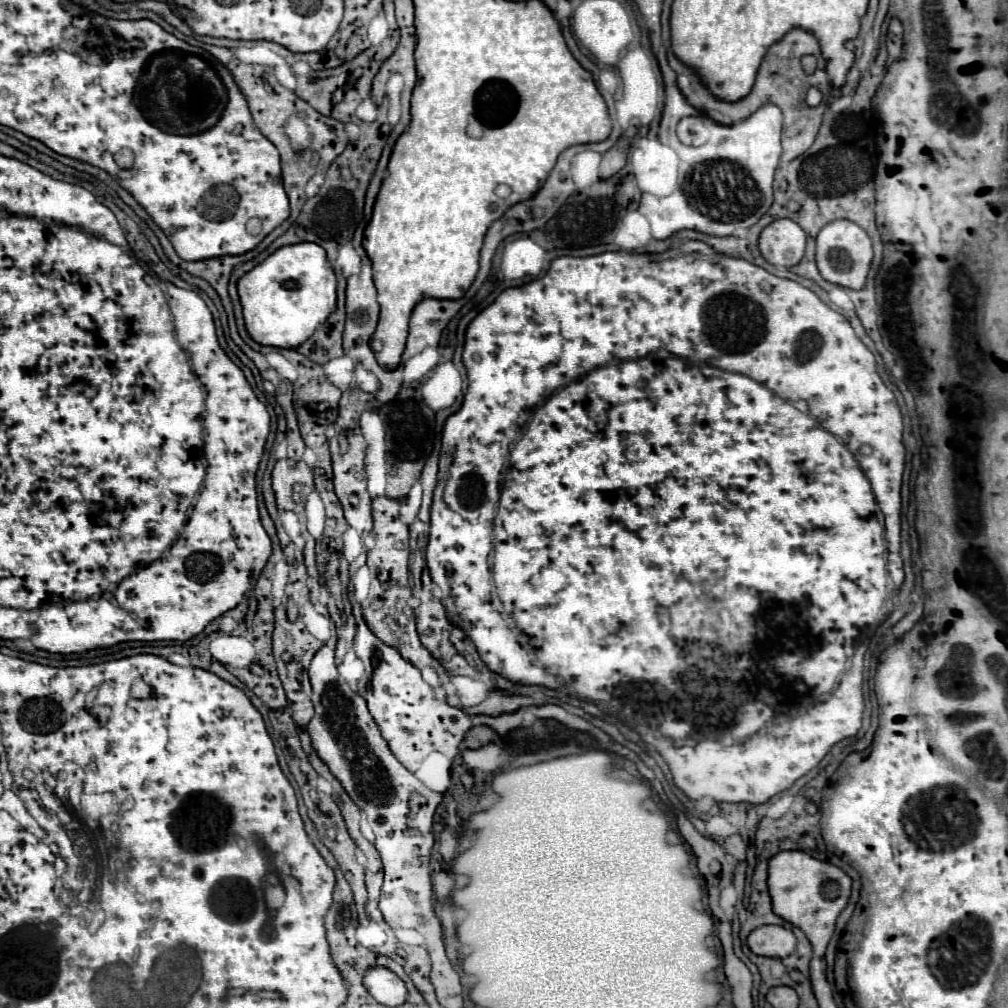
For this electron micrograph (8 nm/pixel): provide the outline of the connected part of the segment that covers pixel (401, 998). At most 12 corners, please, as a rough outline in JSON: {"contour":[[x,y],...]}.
{"contour":[[370,967],[362,979],[382,1005],[406,1001],[404,981],[386,967]]}

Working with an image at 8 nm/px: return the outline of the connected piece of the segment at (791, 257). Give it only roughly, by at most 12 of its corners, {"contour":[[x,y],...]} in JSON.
{"contour":[[776,219],[760,235],[760,253],[794,267],[806,235],[792,219]]}

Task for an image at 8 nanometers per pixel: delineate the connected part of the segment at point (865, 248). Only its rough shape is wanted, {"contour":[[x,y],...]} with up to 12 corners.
{"contour":[[832,221],[816,237],[826,281],[862,289],[872,241],[860,225]]}

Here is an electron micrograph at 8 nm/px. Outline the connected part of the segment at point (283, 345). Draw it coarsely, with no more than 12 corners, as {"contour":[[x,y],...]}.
{"contour":[[316,243],[284,245],[238,281],[256,343],[302,345],[336,309]]}

